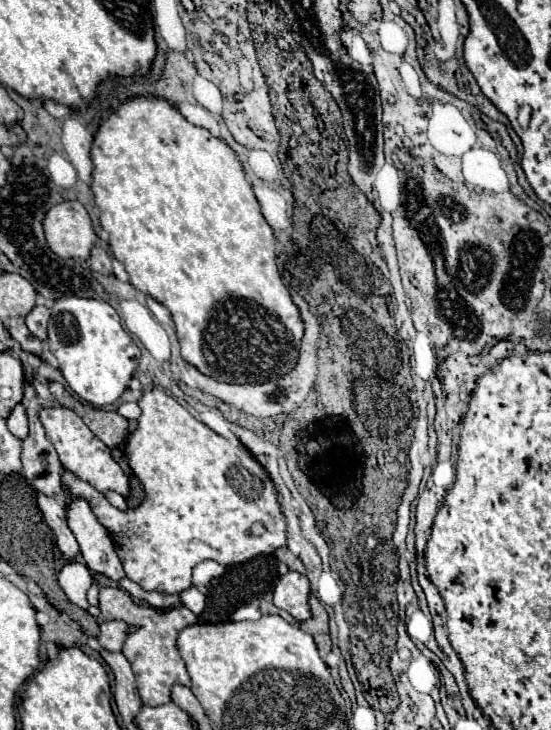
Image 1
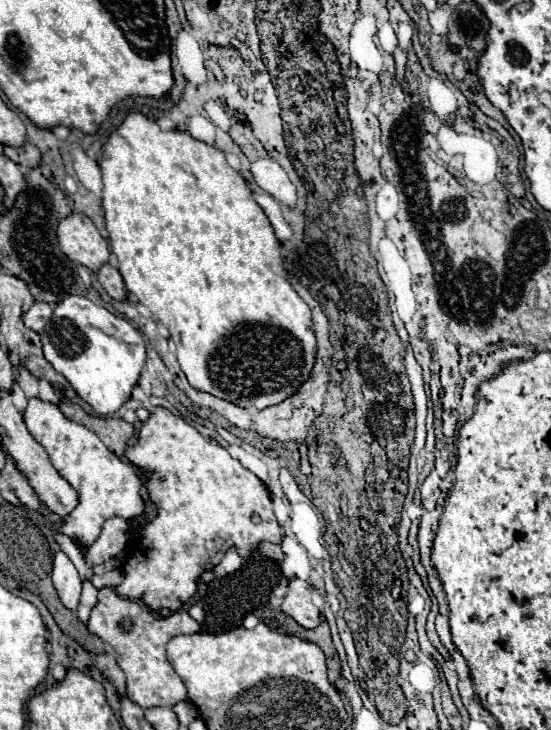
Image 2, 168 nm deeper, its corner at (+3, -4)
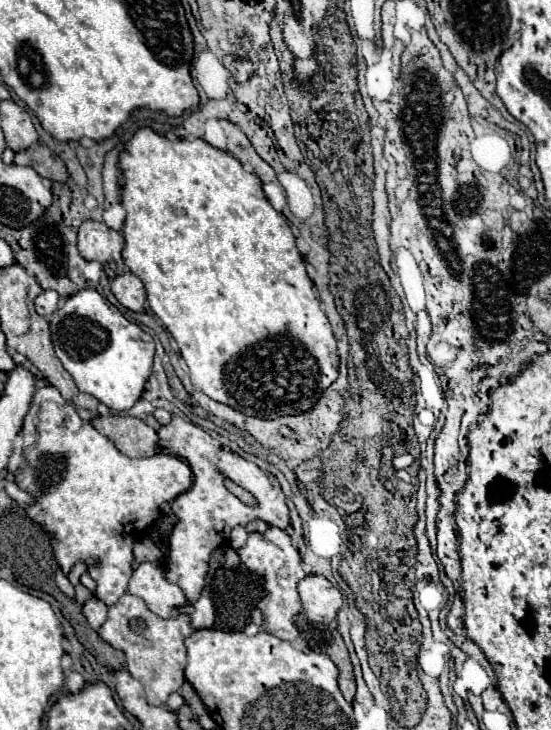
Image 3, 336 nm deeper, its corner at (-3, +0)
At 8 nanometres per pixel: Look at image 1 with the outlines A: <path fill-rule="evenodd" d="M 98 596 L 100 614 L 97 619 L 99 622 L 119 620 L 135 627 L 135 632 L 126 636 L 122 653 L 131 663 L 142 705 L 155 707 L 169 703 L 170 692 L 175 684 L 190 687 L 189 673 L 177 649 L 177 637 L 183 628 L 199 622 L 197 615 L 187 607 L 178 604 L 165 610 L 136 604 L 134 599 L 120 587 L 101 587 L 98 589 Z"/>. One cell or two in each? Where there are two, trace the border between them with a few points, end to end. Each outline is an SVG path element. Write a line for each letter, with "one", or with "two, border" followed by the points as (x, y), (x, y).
A: one

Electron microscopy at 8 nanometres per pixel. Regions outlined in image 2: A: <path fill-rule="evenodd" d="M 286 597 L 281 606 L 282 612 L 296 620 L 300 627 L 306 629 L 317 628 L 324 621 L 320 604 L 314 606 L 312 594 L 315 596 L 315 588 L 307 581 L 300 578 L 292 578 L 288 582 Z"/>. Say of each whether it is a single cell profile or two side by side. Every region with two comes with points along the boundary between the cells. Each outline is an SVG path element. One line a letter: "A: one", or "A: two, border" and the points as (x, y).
A: one

